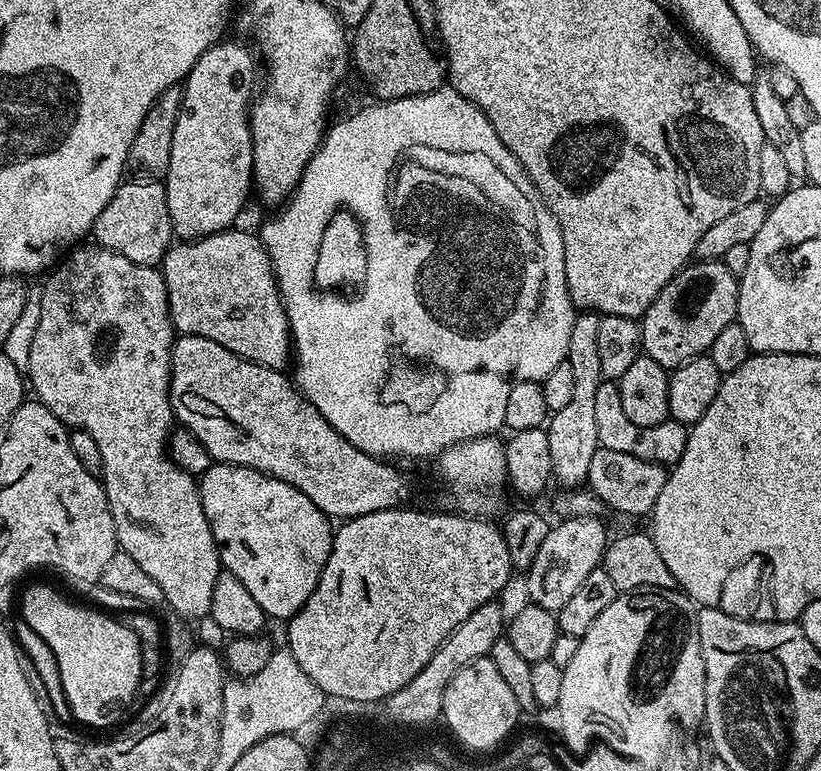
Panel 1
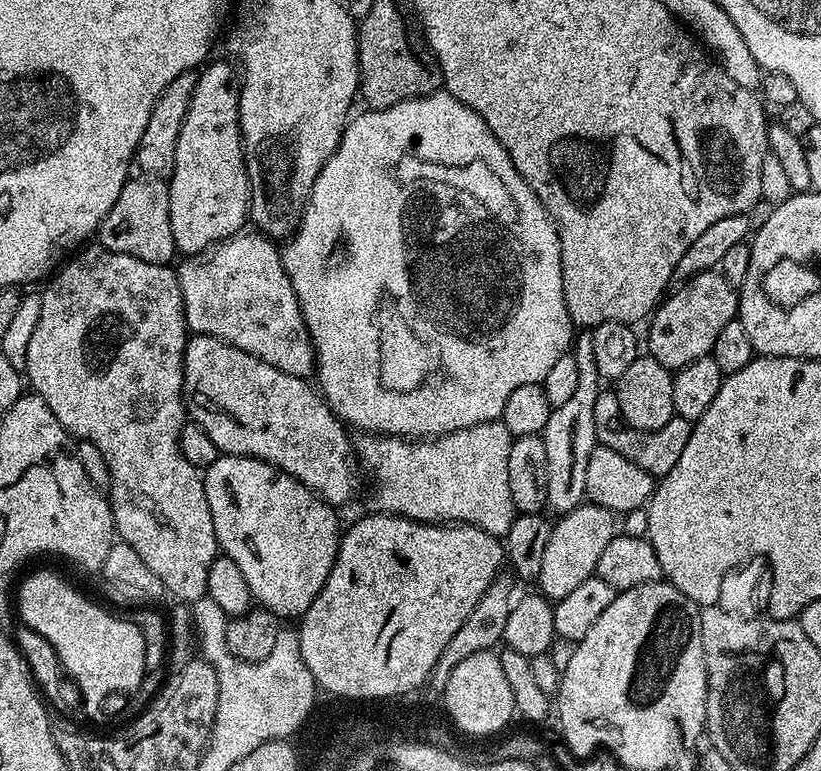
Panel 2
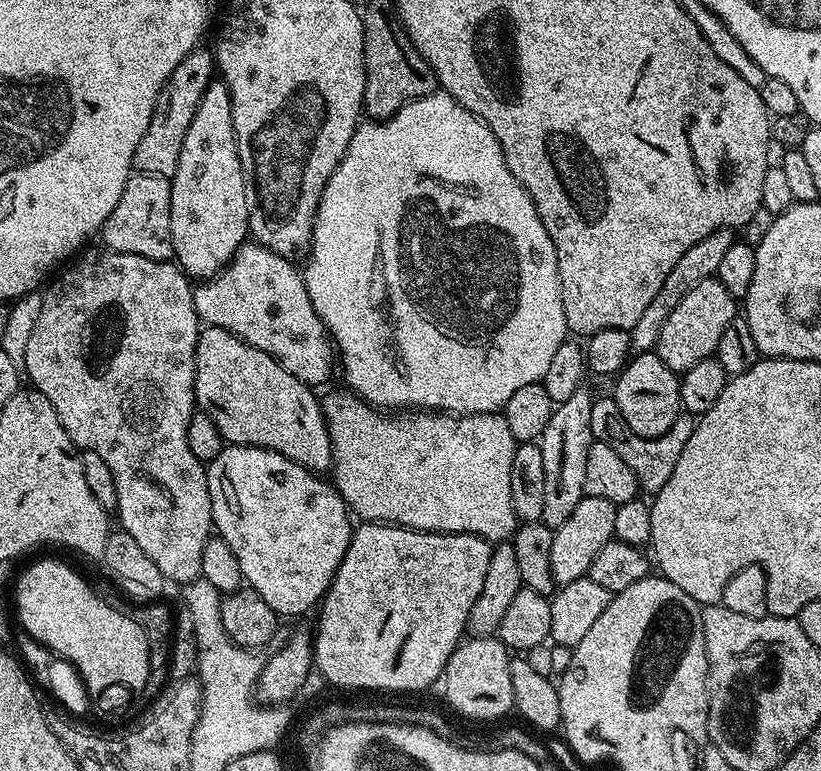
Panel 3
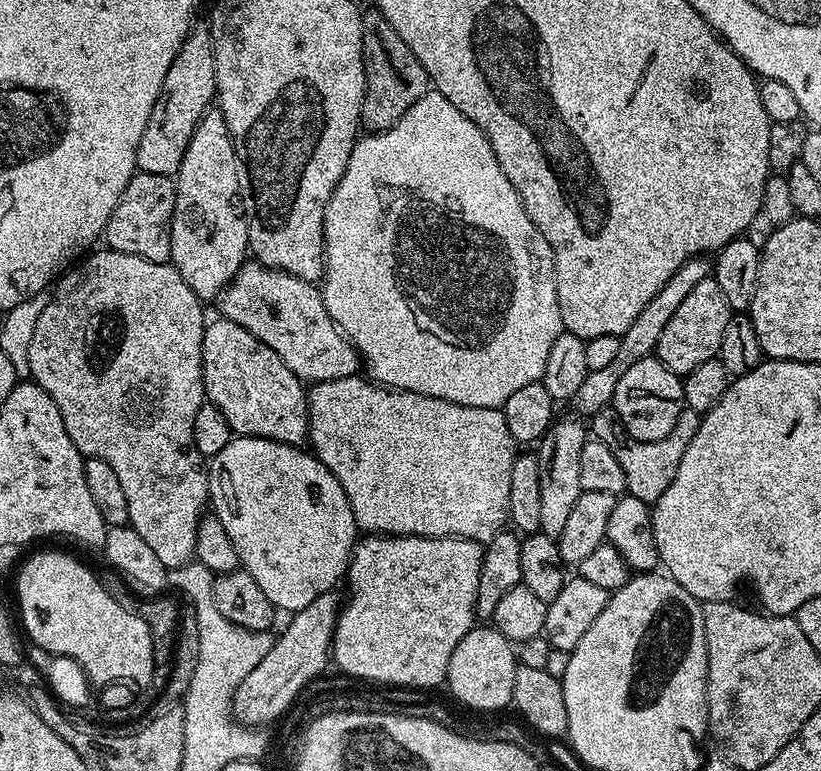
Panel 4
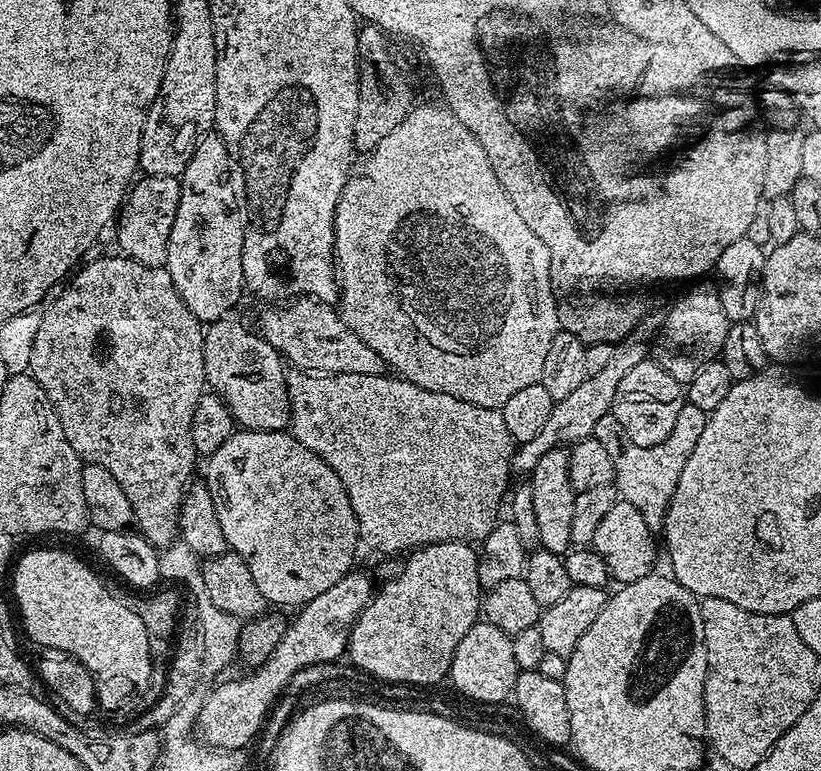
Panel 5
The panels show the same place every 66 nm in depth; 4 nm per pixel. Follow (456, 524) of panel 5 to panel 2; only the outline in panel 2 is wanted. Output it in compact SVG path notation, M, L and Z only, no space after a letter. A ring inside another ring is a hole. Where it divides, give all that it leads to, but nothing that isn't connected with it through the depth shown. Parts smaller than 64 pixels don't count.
M502 420L490 423L479 423L478 426L466 427L462 430L446 432L443 436L437 436L431 442L413 442L408 438L399 436L382 436L379 434L364 434L359 437L360 441L355 441L354 456L362 467L368 471L368 476L372 479L372 504L377 513L395 514L404 516L407 520L419 520L422 524L439 524L441 522L472 524L476 528L486 530L492 536L504 537L508 534L510 526L513 524L518 513L510 496L510 482L507 477L507 459L510 458L510 446L514 437Z

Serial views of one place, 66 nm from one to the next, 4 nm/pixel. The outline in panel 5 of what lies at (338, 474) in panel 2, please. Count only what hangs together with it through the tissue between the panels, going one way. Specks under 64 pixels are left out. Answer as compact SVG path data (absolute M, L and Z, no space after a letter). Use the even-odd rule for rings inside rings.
M240 320L211 321L204 329L204 379L207 387L223 397L232 417L249 432L278 432L289 427L292 402L288 397L289 373L279 350L270 346L259 331L247 328Z

